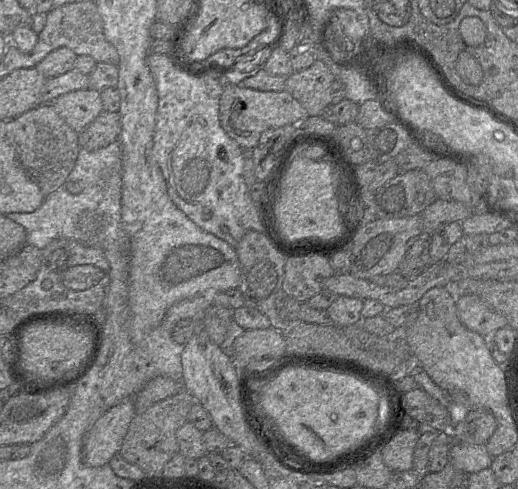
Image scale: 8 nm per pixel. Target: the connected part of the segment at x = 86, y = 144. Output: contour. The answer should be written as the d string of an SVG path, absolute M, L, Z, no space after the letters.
M102 111L84 130L78 133L79 150L94 151L119 139L121 117L118 112Z

